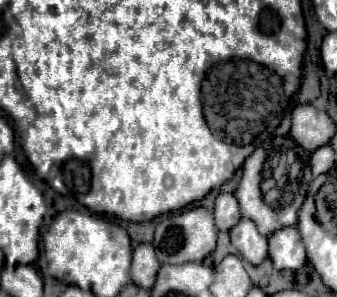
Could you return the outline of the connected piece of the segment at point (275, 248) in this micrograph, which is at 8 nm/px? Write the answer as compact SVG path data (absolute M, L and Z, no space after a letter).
M295 226L281 228L269 236L269 258L277 270L299 270L305 266L305 246Z

